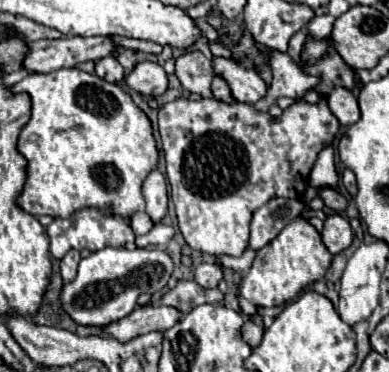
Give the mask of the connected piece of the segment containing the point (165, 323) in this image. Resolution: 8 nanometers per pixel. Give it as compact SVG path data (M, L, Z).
M148 304L148 306L136 308L130 316L126 316L122 320L116 320L114 324L102 326L102 332L106 336L112 336L112 338L120 340L120 342L128 342L136 336L154 332L154 330L164 332L164 330L172 328L180 318L182 318L182 314L176 308Z

